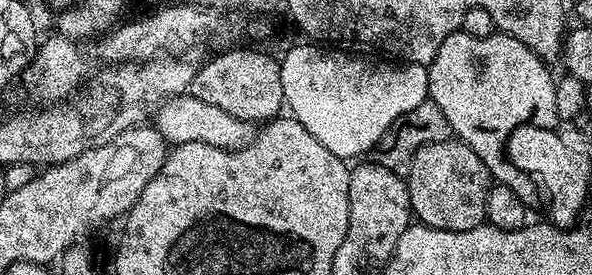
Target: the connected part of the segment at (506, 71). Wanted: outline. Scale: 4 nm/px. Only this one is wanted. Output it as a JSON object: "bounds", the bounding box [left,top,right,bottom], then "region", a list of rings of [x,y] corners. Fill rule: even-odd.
{"bounds":[428,29,560,209],"region":[[[461,29],[449,35],[442,42],[436,57],[428,64],[430,73],[429,98],[438,106],[440,113],[448,117],[448,125],[451,132],[463,143],[467,143],[484,161],[484,165],[490,171],[491,176],[497,182],[508,185],[520,201],[524,201],[527,209],[534,207],[534,202],[539,202],[540,192],[531,179],[516,165],[512,165],[508,158],[508,139],[512,129],[516,129],[521,123],[529,123],[531,120],[540,127],[557,128],[560,120],[556,113],[556,93],[554,85],[555,76],[550,76],[547,64],[528,45],[524,45],[516,37],[495,33],[488,37],[472,37]]]}

